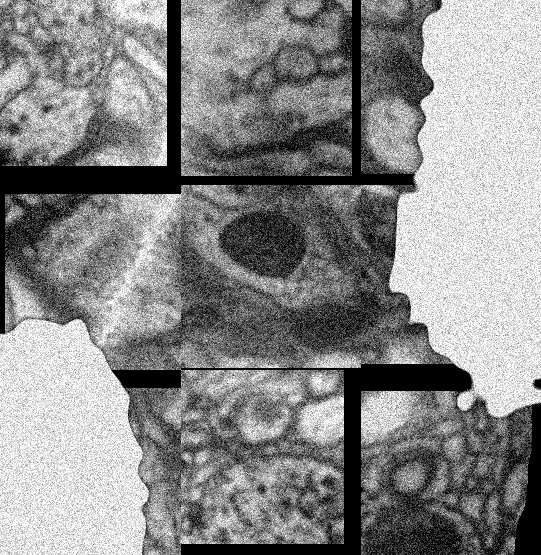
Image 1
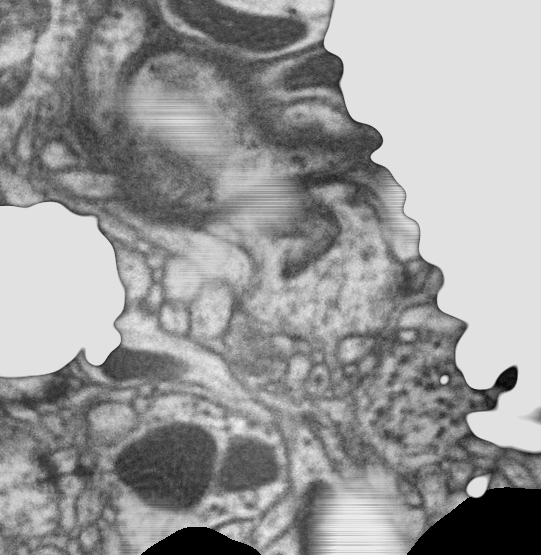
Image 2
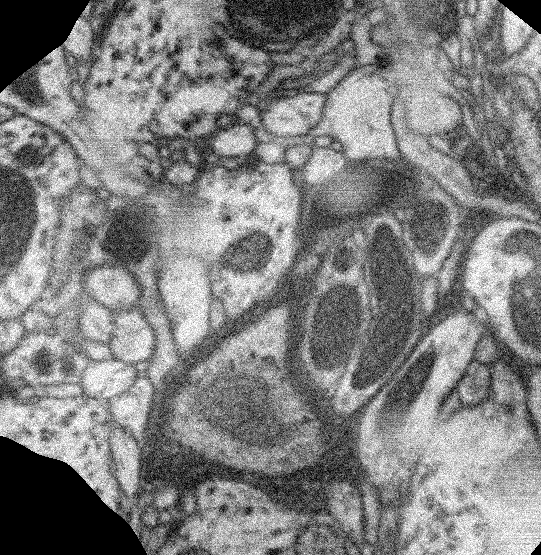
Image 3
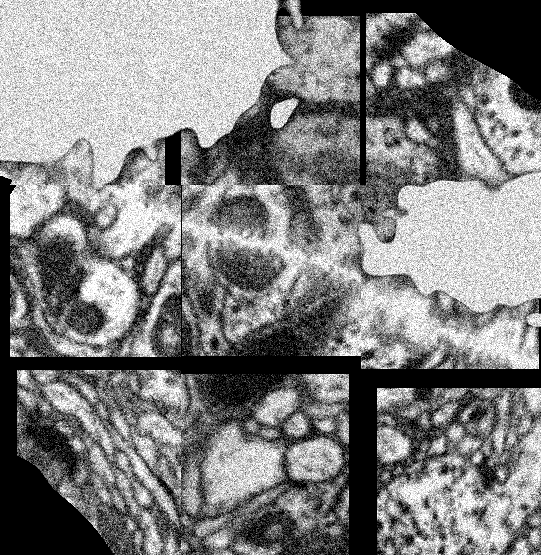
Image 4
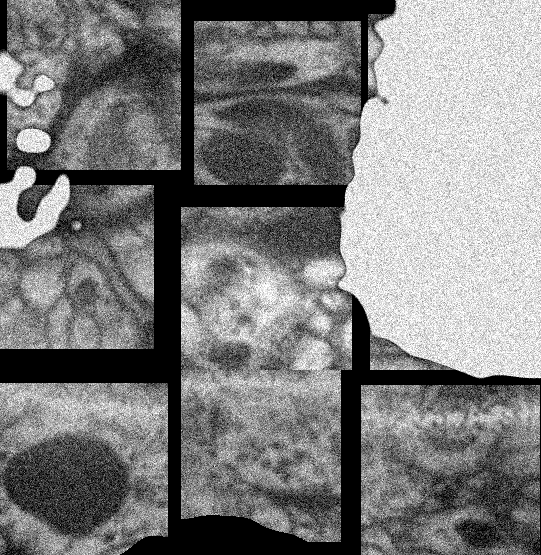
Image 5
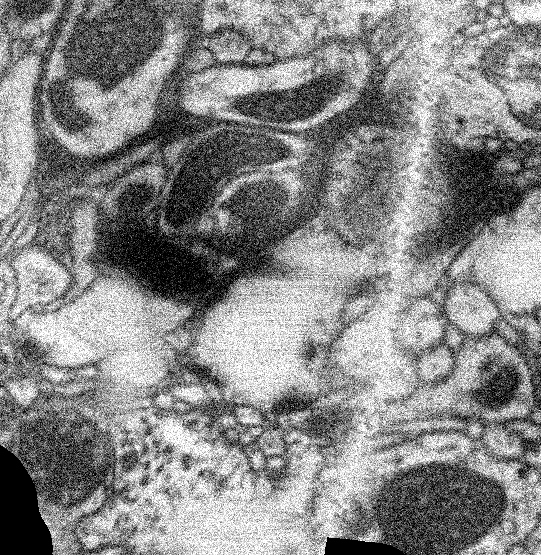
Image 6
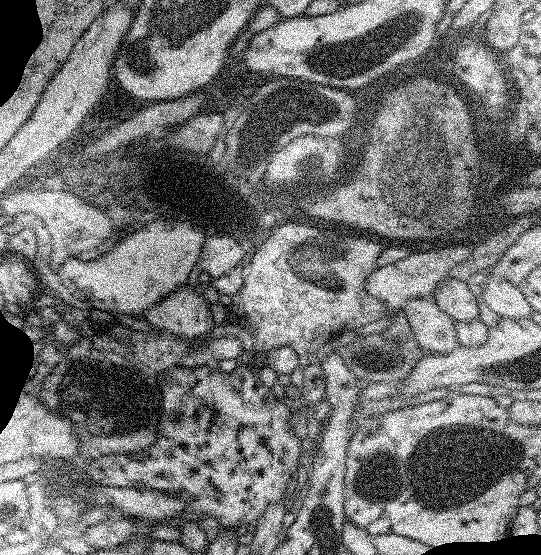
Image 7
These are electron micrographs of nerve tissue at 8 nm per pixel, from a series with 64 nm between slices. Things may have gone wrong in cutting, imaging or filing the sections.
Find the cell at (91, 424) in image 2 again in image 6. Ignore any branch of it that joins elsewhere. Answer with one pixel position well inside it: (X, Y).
(502, 444)

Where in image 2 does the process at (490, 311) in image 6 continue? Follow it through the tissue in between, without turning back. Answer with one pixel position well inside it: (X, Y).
(131, 276)

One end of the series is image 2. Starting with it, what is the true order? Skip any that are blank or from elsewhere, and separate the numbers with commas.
2, 7, 6, 3, 5, 4, 1

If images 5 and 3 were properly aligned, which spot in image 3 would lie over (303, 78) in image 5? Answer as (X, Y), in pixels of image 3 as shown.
(434, 337)

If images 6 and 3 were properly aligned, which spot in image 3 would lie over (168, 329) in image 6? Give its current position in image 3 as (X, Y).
(313, 156)

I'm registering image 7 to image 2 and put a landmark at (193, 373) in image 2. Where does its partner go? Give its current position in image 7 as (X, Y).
(451, 377)

